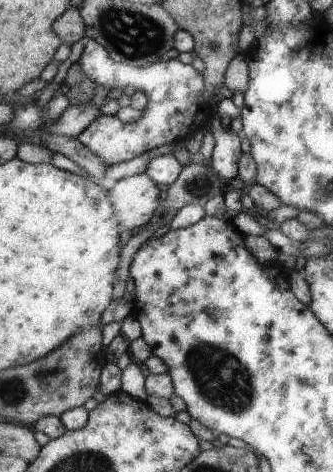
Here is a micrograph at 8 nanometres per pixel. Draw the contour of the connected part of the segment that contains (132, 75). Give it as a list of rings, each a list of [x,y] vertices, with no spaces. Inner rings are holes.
[[[90,38],[82,49],[78,63],[94,83],[112,89],[114,94],[122,87],[131,85],[142,90],[147,97],[141,116],[136,121],[121,122],[116,115],[100,114],[75,137],[107,166],[128,161],[134,163],[139,153],[164,143],[189,139],[204,130],[213,114],[213,107],[204,98],[203,75],[177,58],[145,68],[134,68],[115,62],[103,46]]]

